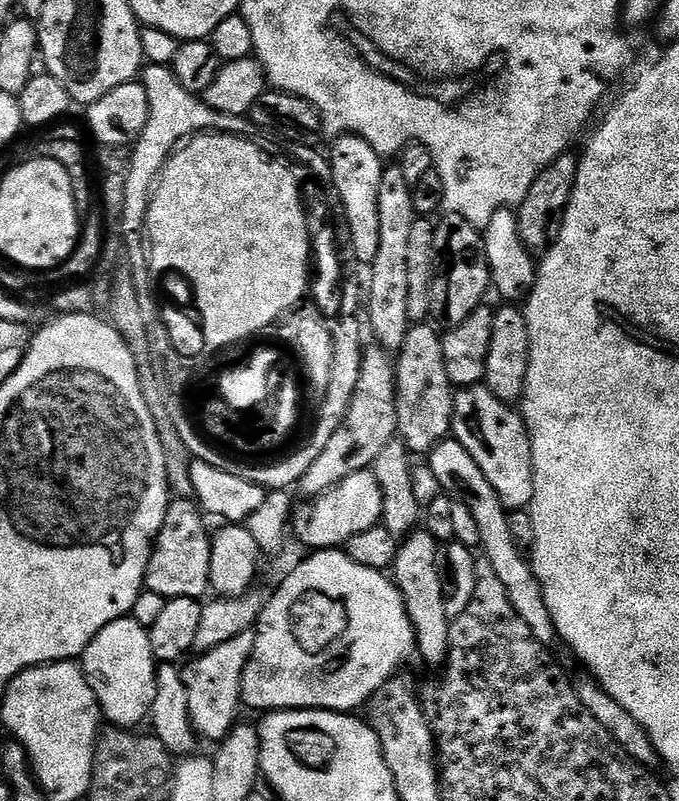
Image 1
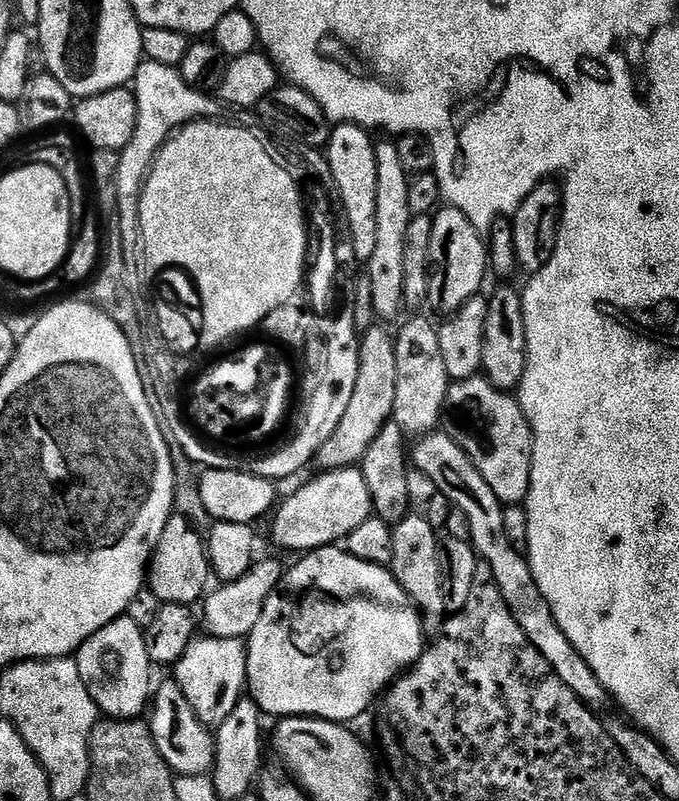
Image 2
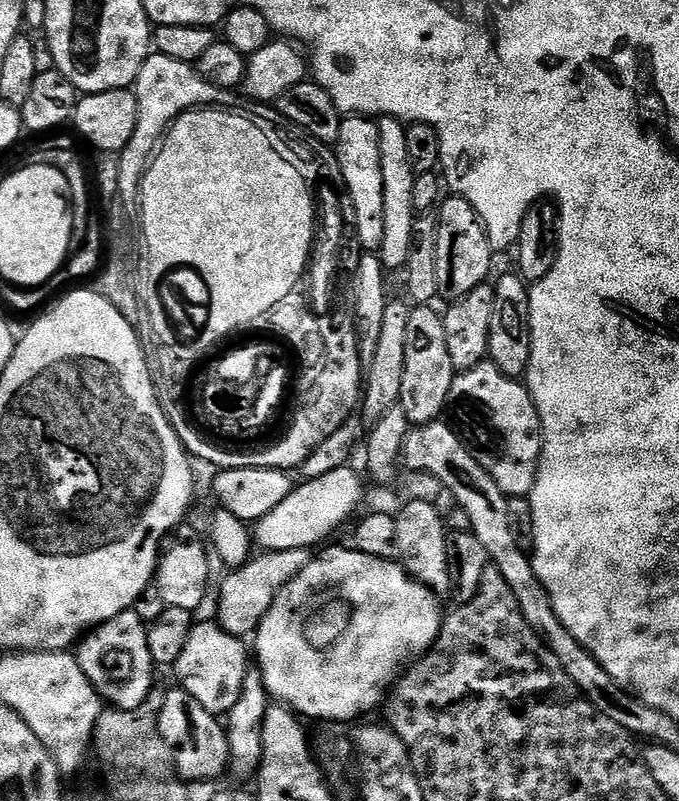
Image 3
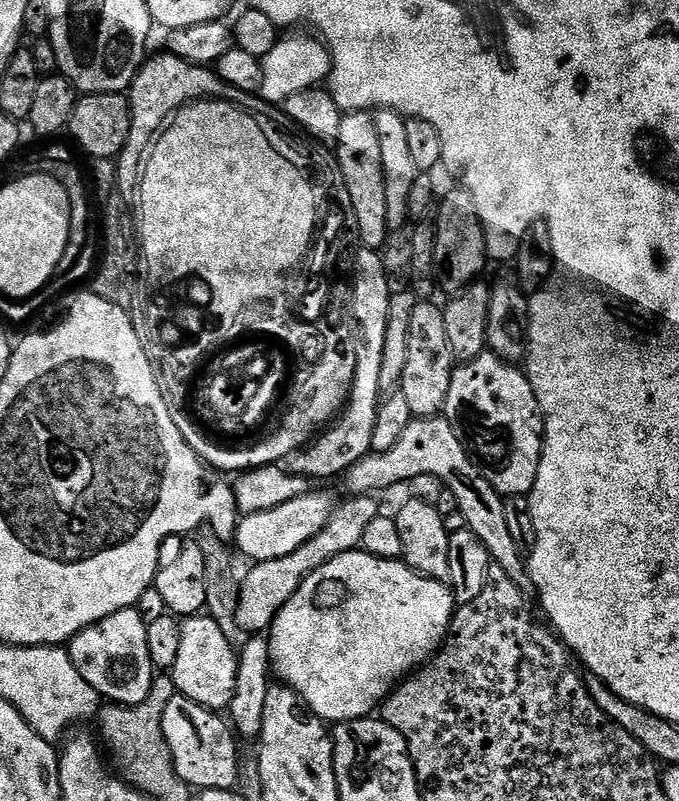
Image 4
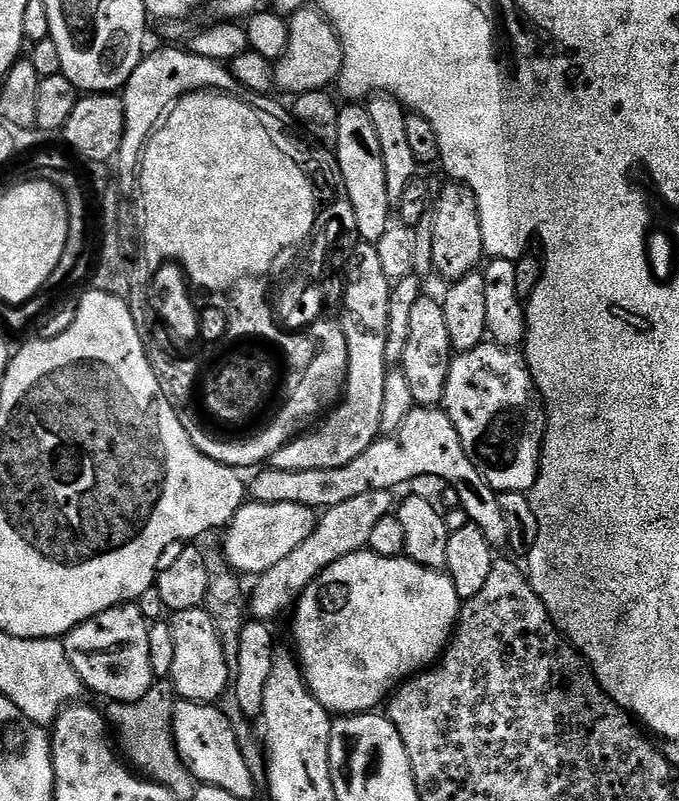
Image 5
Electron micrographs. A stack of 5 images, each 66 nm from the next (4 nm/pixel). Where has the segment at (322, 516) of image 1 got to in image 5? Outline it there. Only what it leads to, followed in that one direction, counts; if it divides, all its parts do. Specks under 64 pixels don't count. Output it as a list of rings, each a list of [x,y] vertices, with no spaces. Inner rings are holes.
[[[246,502],[236,511],[223,537],[222,549],[229,566],[237,574],[268,572],[270,566],[282,562],[290,550],[298,550],[302,542],[311,534],[318,523],[315,511],[301,504],[278,502],[277,504],[257,504]]]

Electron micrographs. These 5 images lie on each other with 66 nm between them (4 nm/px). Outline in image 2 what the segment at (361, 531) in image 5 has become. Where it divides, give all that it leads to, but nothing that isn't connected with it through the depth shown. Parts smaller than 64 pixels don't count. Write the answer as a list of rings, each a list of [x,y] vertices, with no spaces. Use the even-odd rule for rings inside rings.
[[[257,559],[252,568],[242,578],[221,583],[220,588],[213,587],[203,597],[204,616],[202,612],[202,628],[207,635],[231,640],[244,640],[258,626],[258,618],[262,618],[262,610],[266,606],[266,598],[278,586],[284,577],[285,569],[280,568],[276,560]]]

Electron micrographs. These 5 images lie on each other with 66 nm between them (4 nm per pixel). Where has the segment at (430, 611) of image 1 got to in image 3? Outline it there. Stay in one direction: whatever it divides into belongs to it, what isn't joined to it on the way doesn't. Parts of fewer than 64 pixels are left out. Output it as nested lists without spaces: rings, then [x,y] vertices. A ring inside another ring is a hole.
[[[413,500],[404,502],[400,512],[395,513],[395,559],[411,580],[426,586],[434,593],[448,594],[452,590],[450,566],[446,558],[450,532],[449,529],[444,529],[444,520],[440,517],[438,509],[436,504],[430,502],[414,502]]]

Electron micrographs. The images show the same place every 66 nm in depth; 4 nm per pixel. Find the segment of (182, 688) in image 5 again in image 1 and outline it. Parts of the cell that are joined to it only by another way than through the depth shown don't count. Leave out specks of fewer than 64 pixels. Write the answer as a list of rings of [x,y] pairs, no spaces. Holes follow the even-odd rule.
[[[255,631],[243,632],[238,634],[238,638],[230,638],[230,642],[222,642],[222,646],[214,646],[214,650],[199,653],[189,668],[183,669],[184,681],[186,682],[186,694],[188,695],[188,709],[190,710],[190,722],[192,729],[196,731],[197,737],[201,741],[213,740],[219,742],[228,737],[228,733],[236,727],[238,717],[242,712],[242,701],[240,691],[242,690],[242,674],[248,665],[250,654],[254,650],[256,641]]]

